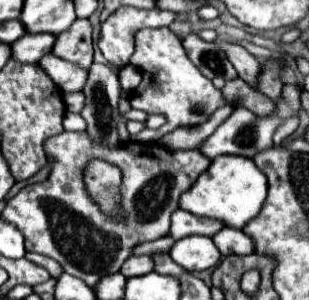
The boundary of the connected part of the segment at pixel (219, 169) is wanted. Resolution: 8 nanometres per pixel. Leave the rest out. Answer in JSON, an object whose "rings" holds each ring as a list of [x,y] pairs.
{"rings":[[[219,156],[211,162],[209,170],[203,172],[195,184],[181,194],[179,208],[223,222],[229,228],[241,230],[247,222],[251,222],[259,210],[263,208],[263,202],[267,198],[267,178],[265,174],[253,164],[249,158],[235,158],[235,156]]]}

